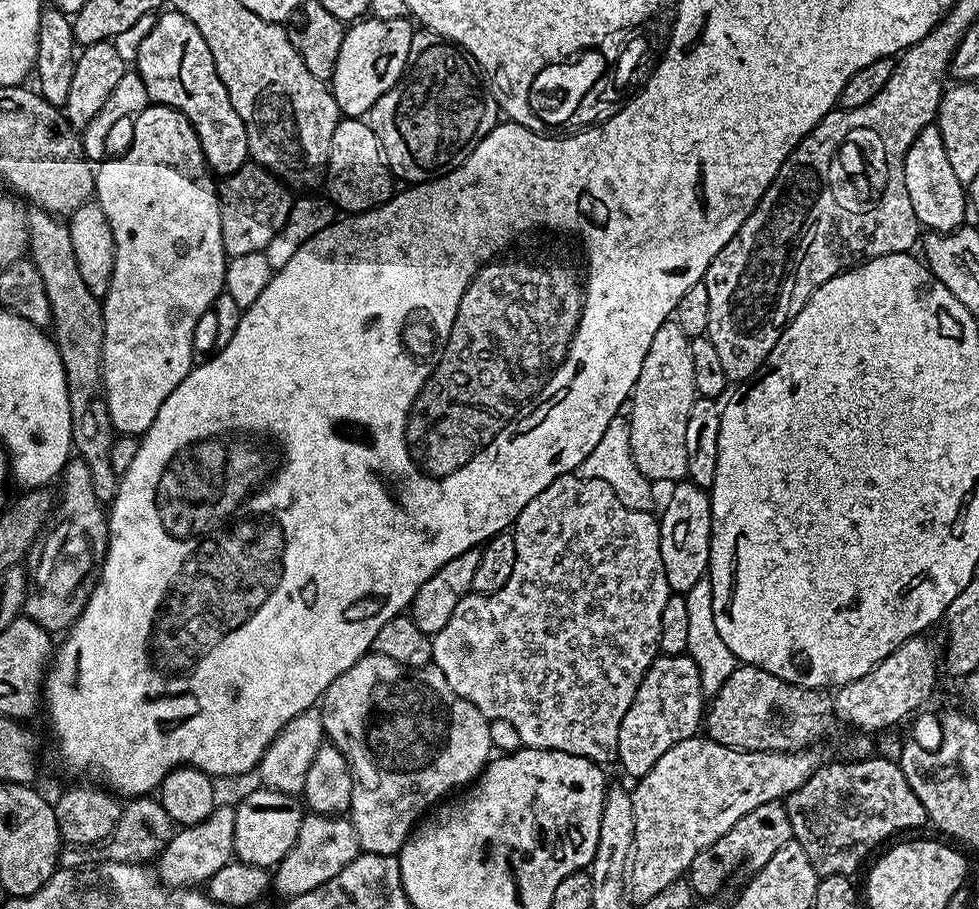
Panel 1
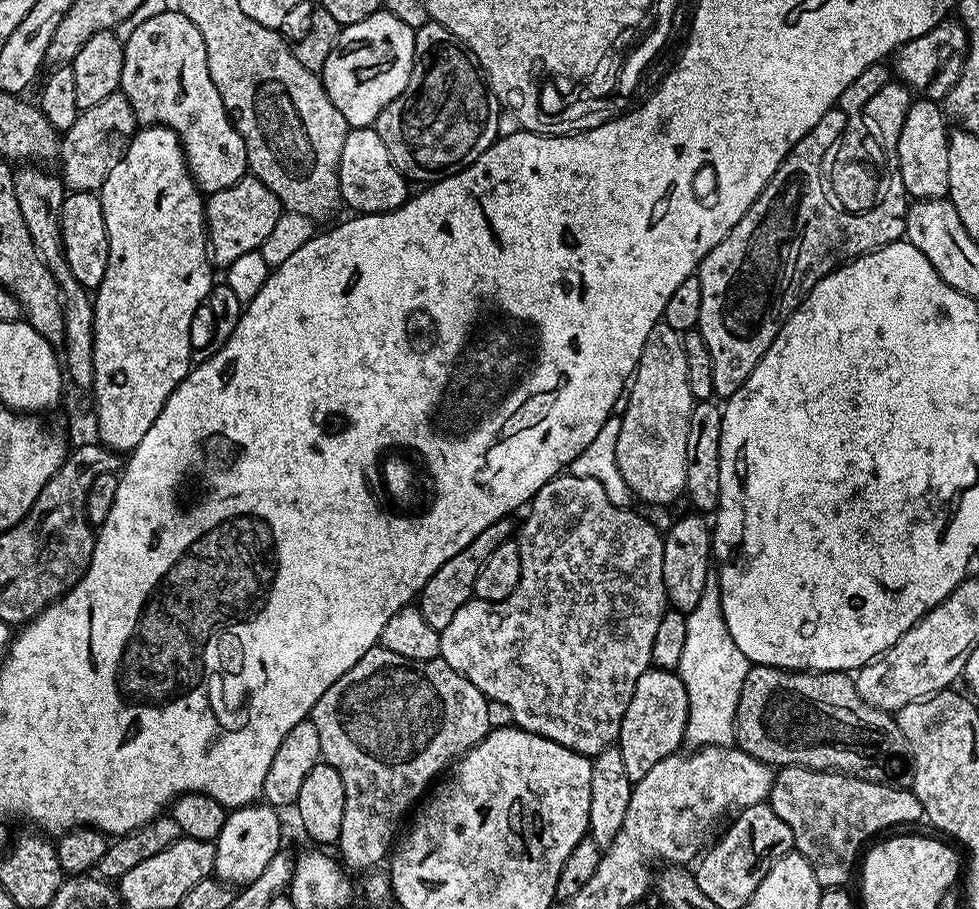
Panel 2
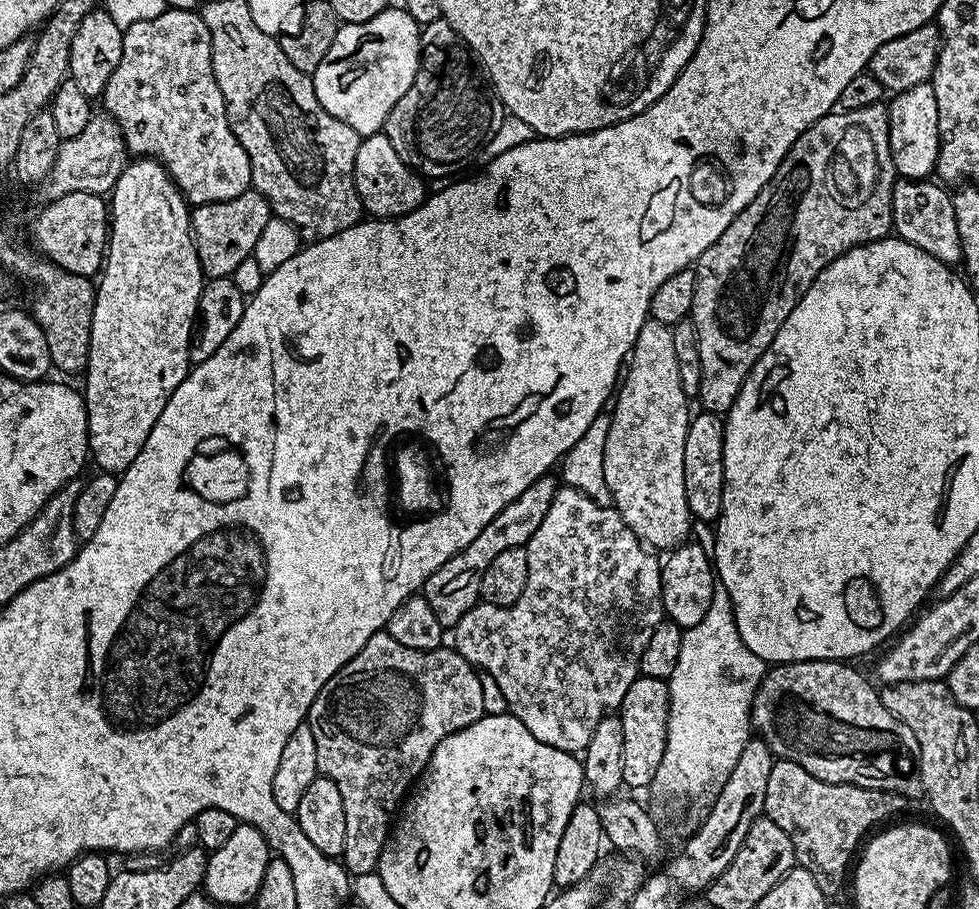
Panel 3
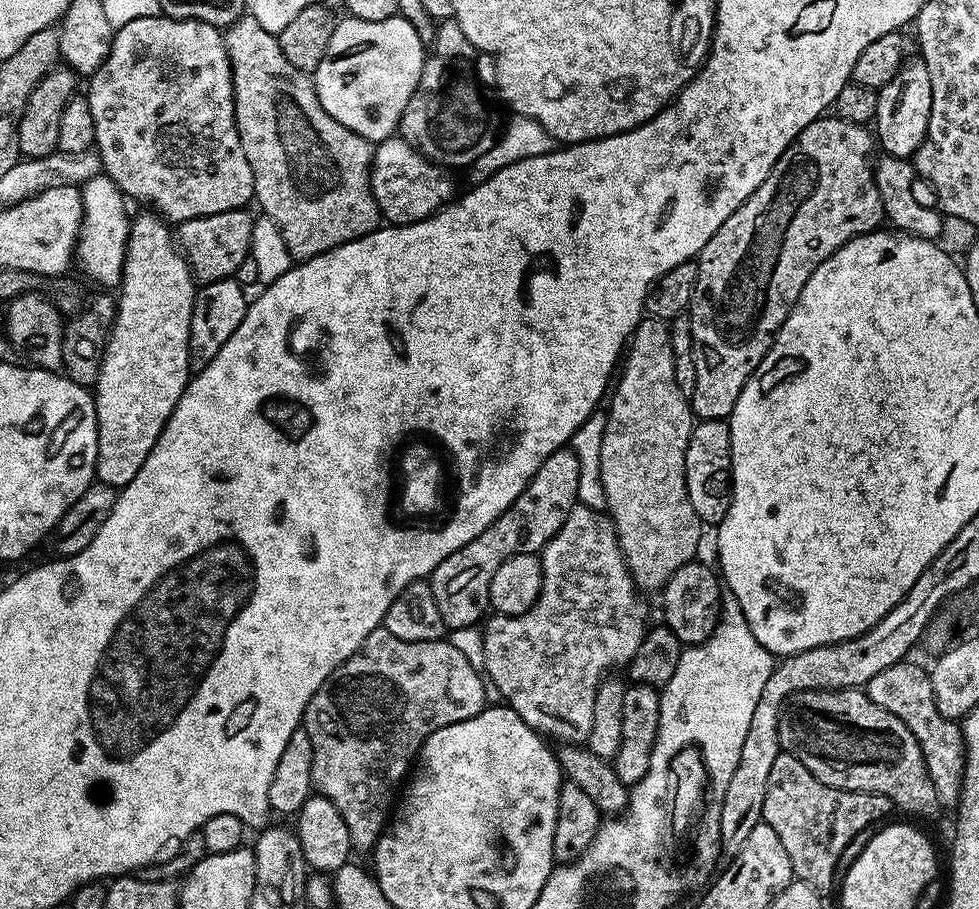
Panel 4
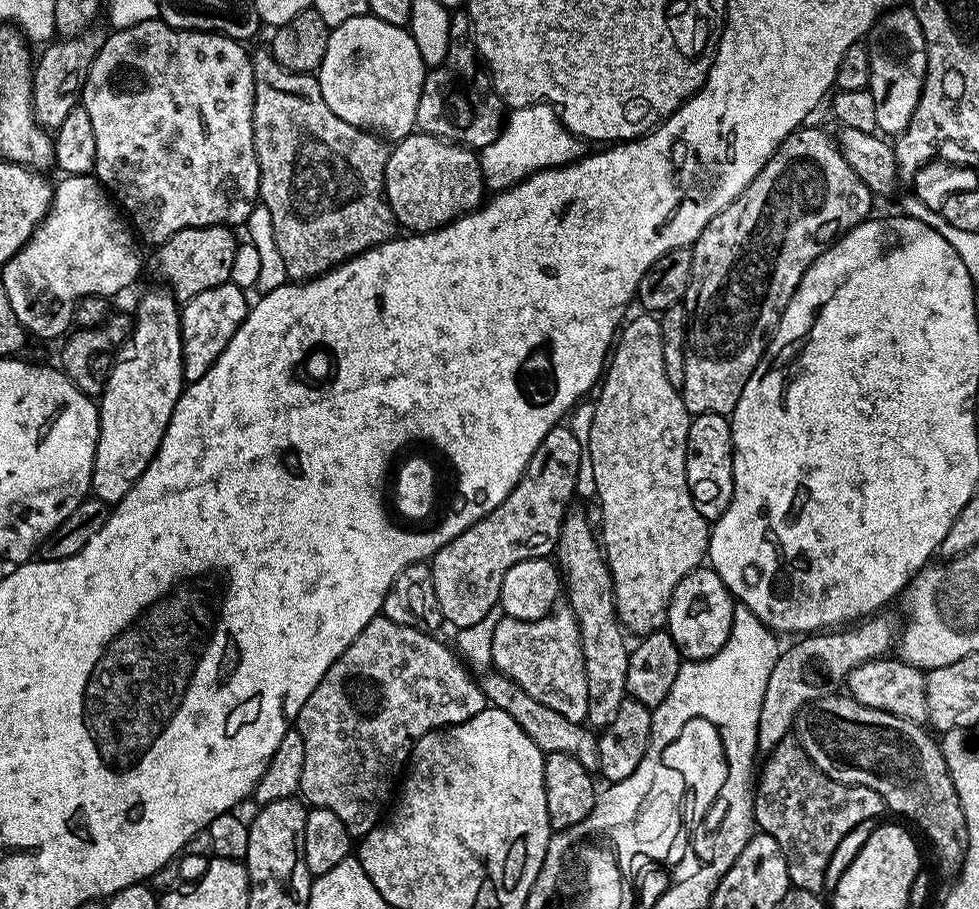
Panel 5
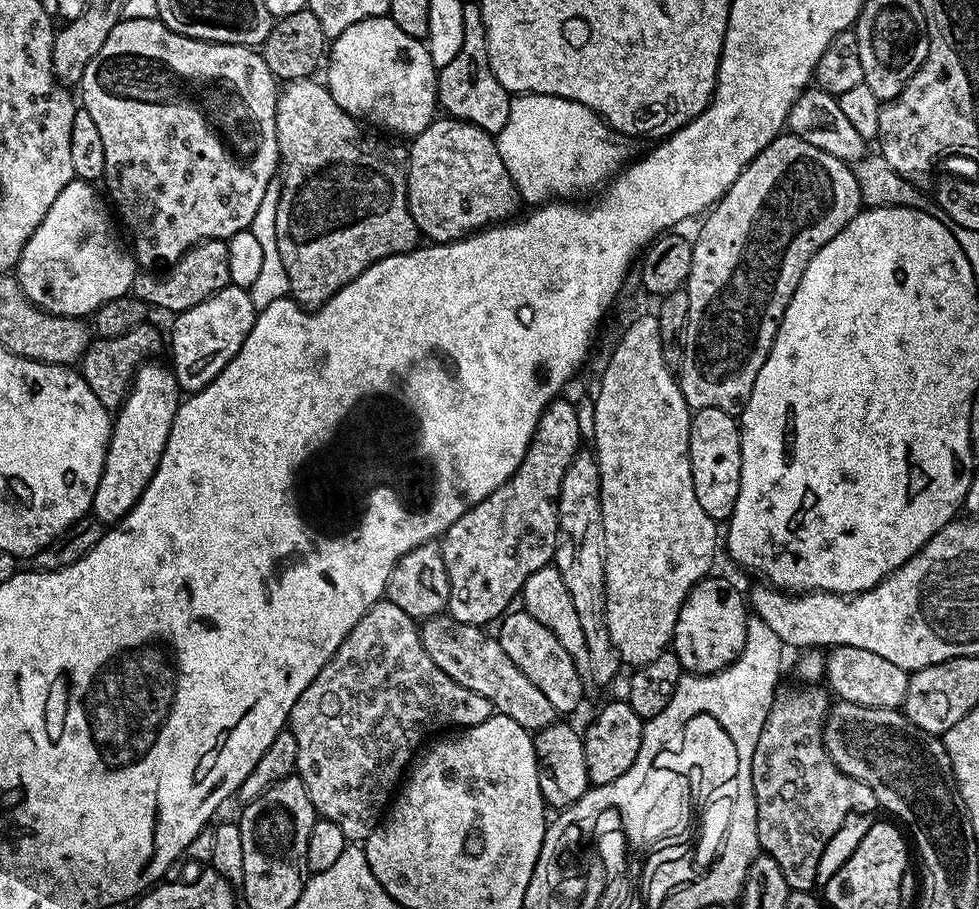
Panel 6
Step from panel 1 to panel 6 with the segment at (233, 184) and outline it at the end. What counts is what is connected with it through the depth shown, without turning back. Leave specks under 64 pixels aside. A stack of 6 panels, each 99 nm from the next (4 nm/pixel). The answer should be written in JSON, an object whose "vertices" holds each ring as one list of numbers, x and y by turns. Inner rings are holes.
{"vertices":[[204,240,182,254,182,258,167,270,157,274,152,270,137,271,132,283,131,295,149,309,165,308,171,314,179,314,198,306,198,302,206,302,218,290,227,288,230,283,230,254,228,246,222,240]]}

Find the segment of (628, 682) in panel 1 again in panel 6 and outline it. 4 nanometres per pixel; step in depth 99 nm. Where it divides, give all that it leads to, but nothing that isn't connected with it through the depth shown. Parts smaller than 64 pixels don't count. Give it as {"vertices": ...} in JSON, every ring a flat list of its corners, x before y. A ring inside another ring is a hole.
{"vertices":[[523,610,509,611,499,621,498,627,500,627,498,639,502,650,509,655,510,661,518,666,518,670,526,674,526,677,546,694,546,698,553,703,557,713,574,711,584,696,585,681,576,669,570,654,562,648,562,643,558,642,558,638]]}

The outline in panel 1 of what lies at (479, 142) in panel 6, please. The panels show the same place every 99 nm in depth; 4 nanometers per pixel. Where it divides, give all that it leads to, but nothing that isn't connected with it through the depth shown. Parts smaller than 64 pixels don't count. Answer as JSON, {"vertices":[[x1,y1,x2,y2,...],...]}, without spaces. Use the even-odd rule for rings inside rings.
{"vertices":[[341,119,340,125,334,130,326,169,326,188,327,184,327,199,344,214,368,212,392,199,394,177,384,162,384,153,380,151,374,130,363,119]]}

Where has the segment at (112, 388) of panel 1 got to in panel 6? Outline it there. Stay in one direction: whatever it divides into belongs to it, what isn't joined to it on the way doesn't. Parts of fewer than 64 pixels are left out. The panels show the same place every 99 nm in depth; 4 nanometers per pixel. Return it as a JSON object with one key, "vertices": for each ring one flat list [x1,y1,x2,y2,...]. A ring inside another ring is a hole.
{"vertices":[[145,362,140,365,132,383,112,421,112,437,106,450,106,462,102,470,102,478,98,482,98,490,94,494,91,515,105,526,115,526,128,515,132,507,142,498,146,486,158,470,158,462,166,450,166,442,170,438,170,426,174,422,176,412,182,403,182,389,176,383,176,373,171,367,164,368,160,362]]}

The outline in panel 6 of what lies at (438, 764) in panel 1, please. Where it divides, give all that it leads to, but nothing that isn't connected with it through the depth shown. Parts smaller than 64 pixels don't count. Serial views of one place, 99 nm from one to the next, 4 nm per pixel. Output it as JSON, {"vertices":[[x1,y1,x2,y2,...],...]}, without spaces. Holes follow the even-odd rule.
{"vertices":[[381,598,357,622,354,630,350,630,350,634,346,634,342,646,338,646,338,650,326,662,326,666,322,666,322,670,314,678,314,682,310,682,310,686,306,686,306,690,302,690,298,702,294,702,292,712,288,715,287,727,294,734,294,742,298,742,295,775,299,776,300,781,306,786,306,794,310,794,310,802,314,806,319,819,335,822,342,829,342,834,349,842,363,842,367,840,368,835,375,830,377,824,380,823,385,815,386,809,389,807,406,769,413,763,414,757,417,755,416,747,420,743,423,745,429,739,427,736,431,732,436,732,439,728,448,728,444,730,467,730,478,726,478,722,486,722,486,718,490,718,493,714,494,709,490,701,482,697,481,694,476,694,474,690,468,690,464,686,460,686,458,682,454,682,454,679,450,678,450,675,444,674,434,664,433,659,430,658,423,648,423,638,417,621,408,616,406,610,398,610,398,606,394,606,386,598]]}

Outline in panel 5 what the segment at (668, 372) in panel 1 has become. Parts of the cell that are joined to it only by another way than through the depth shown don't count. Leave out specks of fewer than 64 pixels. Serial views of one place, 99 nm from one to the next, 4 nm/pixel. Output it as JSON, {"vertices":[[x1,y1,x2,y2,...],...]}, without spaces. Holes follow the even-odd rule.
{"vertices":[[652,314,639,315,623,325,622,335,615,341,614,351,607,361,606,375,598,388,600,397,594,400,594,422,590,422,590,442,586,450,594,465,595,499,600,500,598,528,602,533,602,551,608,561,608,571,612,574,616,614,629,633,636,632,637,637,642,637,661,631,667,625,674,586,705,563,710,524,698,514,686,478,690,413,684,405,681,389,670,386,666,379,660,321]]}

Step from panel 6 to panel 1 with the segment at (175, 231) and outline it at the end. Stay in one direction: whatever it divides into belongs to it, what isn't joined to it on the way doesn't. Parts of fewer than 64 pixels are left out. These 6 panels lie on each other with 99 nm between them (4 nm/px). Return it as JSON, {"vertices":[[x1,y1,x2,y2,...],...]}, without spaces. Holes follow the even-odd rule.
{"vertices":[[164,10,155,20,156,25,141,38,136,48,134,64,135,72,146,86,149,101,176,108,191,122,204,151,204,161,217,177,234,174,234,170,250,160,246,126,242,118,238,118,238,110,234,110,230,94,226,94,226,86,222,86,222,78,218,78,206,38,198,34,198,26,181,12]]}

